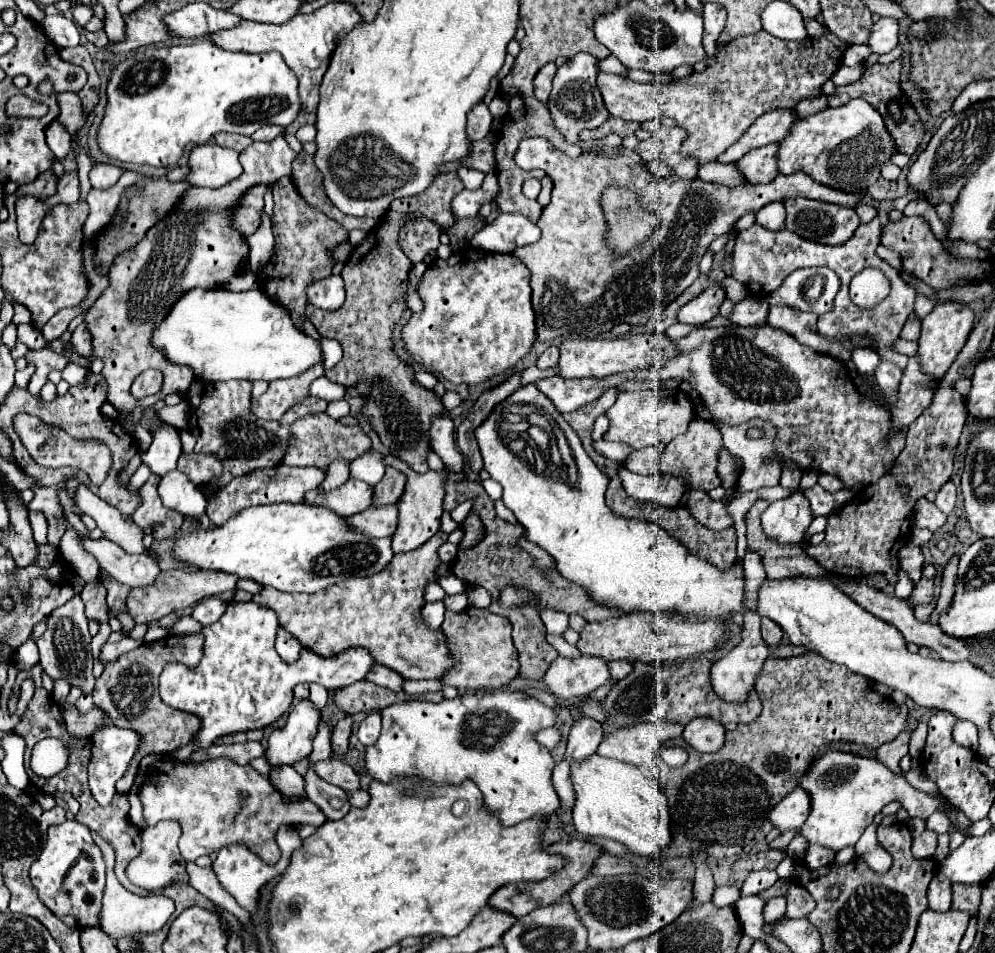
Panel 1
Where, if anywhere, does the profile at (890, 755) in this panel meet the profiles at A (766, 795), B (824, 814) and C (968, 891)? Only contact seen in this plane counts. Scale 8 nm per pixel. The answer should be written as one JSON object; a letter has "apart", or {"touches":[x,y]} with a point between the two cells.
{"A":{"touches":[896,736]},"B":{"touches":[886,766]},"C":"apart"}

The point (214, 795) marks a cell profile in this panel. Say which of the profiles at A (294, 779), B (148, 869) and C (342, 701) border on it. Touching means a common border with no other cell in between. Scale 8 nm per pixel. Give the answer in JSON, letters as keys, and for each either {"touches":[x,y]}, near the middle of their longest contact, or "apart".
{"A":{"touches":[274,786]},"B":{"touches":[178,838]},"C":"apart"}

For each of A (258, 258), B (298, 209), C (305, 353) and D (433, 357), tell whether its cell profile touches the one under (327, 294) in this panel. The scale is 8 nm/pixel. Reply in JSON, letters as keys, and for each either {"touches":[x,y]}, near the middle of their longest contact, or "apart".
{"A":"apart","B":{"touches":[314,282]},"C":"apart","D":"apart"}

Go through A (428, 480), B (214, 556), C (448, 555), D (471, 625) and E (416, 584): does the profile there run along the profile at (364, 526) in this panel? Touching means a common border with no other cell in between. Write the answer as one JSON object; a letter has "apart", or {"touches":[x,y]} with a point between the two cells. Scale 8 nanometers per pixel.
{"A":{"touches":[397,520]},"B":{"touches":[362,532]},"C":"apart","D":"apart","E":"apart"}

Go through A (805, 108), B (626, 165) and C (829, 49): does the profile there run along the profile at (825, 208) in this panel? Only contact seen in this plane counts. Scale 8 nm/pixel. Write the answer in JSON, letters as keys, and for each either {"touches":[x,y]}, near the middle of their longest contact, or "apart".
{"A":"apart","B":{"touches":[820,200]},"C":"apart"}

